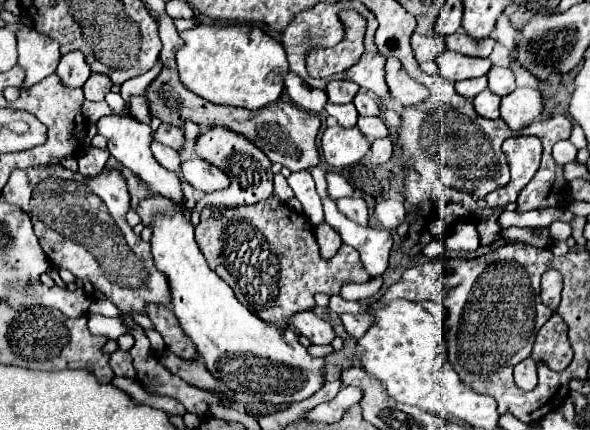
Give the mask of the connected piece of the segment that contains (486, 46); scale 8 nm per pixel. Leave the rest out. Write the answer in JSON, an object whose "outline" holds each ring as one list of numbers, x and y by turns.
{"outline":[[465,32,449,34,443,40,445,40,445,46,449,50,453,50,453,52,459,52,459,54,465,54,465,56,481,56,481,58,487,58,491,54,491,50,493,50,493,44,495,44,493,38,475,40]]}

